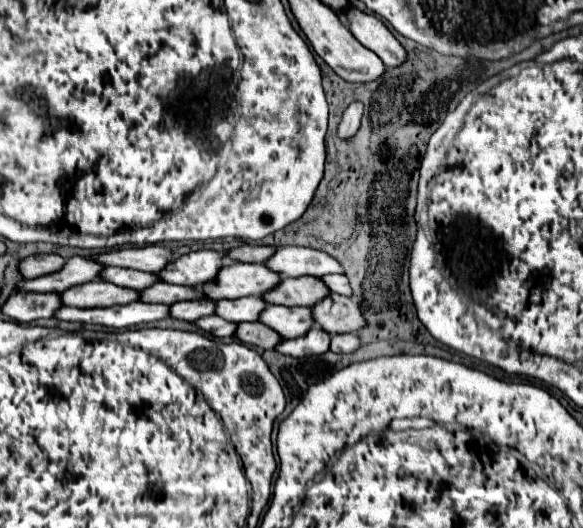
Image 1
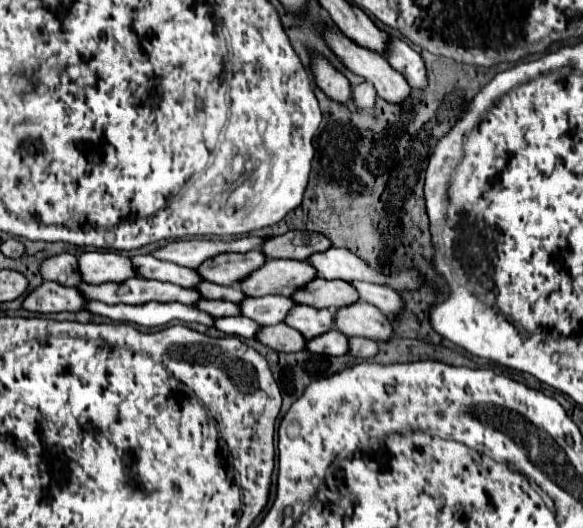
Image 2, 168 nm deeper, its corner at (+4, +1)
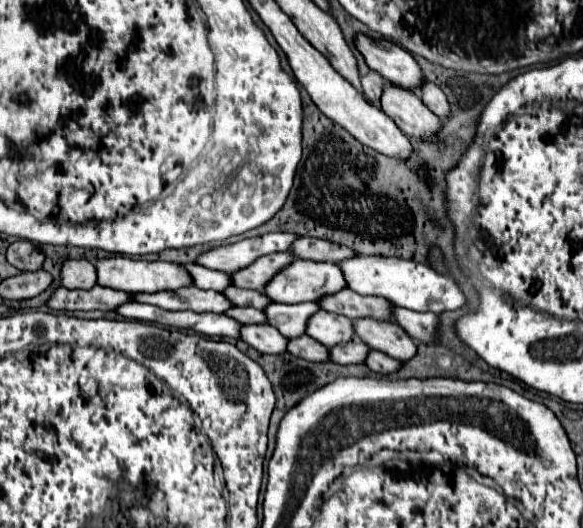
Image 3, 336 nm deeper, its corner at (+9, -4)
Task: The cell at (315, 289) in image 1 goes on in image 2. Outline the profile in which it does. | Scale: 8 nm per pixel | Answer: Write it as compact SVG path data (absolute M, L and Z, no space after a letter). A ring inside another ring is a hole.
M316 277L306 285L306 289L294 293L294 299L302 305L310 305L316 309L342 309L348 305L354 305L360 301L358 291L346 283L346 281L328 281L322 277Z

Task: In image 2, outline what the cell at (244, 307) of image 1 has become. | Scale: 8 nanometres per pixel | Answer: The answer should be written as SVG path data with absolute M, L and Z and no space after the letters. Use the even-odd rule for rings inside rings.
M270 295L270 297L248 297L242 305L242 315L258 321L260 325L278 325L284 323L288 313L298 305L290 297Z

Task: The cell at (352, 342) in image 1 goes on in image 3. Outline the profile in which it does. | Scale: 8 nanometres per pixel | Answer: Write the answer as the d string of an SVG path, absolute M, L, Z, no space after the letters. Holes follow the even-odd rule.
M371 350L365 358L365 364L369 366L369 370L377 372L377 374L391 374L399 368L399 360L393 360L391 356L383 354L383 352L377 352L377 350Z

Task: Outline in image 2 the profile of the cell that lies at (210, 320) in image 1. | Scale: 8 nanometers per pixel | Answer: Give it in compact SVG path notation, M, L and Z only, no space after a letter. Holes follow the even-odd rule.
M222 317L222 319L216 319L216 329L218 331L224 331L228 335L238 335L238 337L256 337L258 331L260 331L260 325L248 317Z

